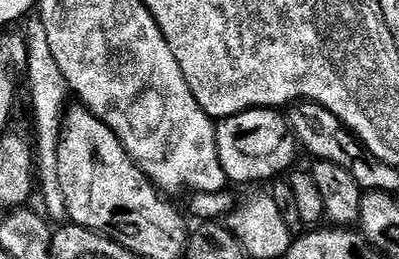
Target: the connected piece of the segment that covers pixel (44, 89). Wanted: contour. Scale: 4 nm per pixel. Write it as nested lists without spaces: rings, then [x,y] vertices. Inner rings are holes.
[[[31,18],[27,24],[27,60],[25,70],[27,70],[27,82],[33,104],[33,114],[35,116],[35,160],[39,171],[39,188],[43,190],[43,200],[47,210],[46,215],[55,222],[64,221],[67,218],[66,203],[63,199],[62,186],[58,180],[58,143],[61,141],[61,128],[64,120],[64,113],[68,105],[71,89],[63,72],[51,53],[51,44],[47,39],[47,30],[44,23],[39,18]]]

